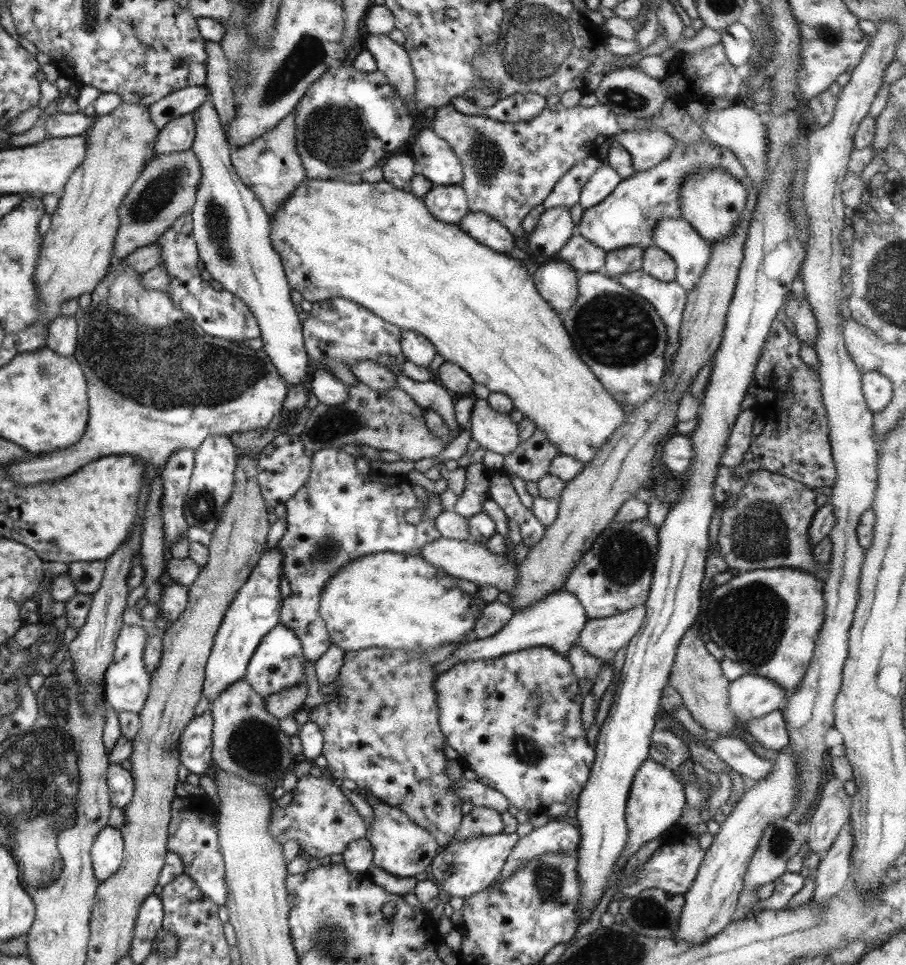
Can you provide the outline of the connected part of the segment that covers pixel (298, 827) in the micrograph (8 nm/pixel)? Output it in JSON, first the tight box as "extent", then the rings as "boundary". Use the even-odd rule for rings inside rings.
{"extent":[267,773,367,858],"boundary":[[[309,773],[297,779],[296,785],[291,791],[291,801],[283,808],[274,806],[268,818],[267,832],[270,837],[283,845],[287,840],[295,840],[302,855],[306,858],[323,858],[331,854],[342,854],[350,841],[363,838],[367,834],[367,828],[363,820],[355,811],[354,806],[339,790],[339,784],[327,774],[321,777],[313,777]]]}

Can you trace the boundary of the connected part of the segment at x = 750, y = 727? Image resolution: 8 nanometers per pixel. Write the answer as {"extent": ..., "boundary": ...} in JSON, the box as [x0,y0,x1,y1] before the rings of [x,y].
{"extent":[741,709,788,750],"boundary":[[[777,709],[746,720],[741,730],[751,734],[756,742],[767,750],[785,749],[788,746],[788,736],[785,721],[782,718],[780,709]]]}

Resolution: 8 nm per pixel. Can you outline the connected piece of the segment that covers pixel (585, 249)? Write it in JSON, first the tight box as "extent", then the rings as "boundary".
{"extent":[558,232,606,274],"boundary":[[[573,232],[558,250],[559,260],[579,274],[597,272],[604,265],[606,252],[591,244],[583,235]]]}

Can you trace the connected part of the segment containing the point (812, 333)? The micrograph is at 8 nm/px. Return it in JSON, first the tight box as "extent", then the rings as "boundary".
{"extent":[783,298,817,348],"boundary":[[[787,298],[787,302],[784,303],[783,309],[786,317],[793,323],[795,336],[801,342],[809,343],[812,348],[814,348],[814,340],[817,336],[817,327],[814,314],[812,313],[810,306],[807,304],[807,301],[805,299]]]}

